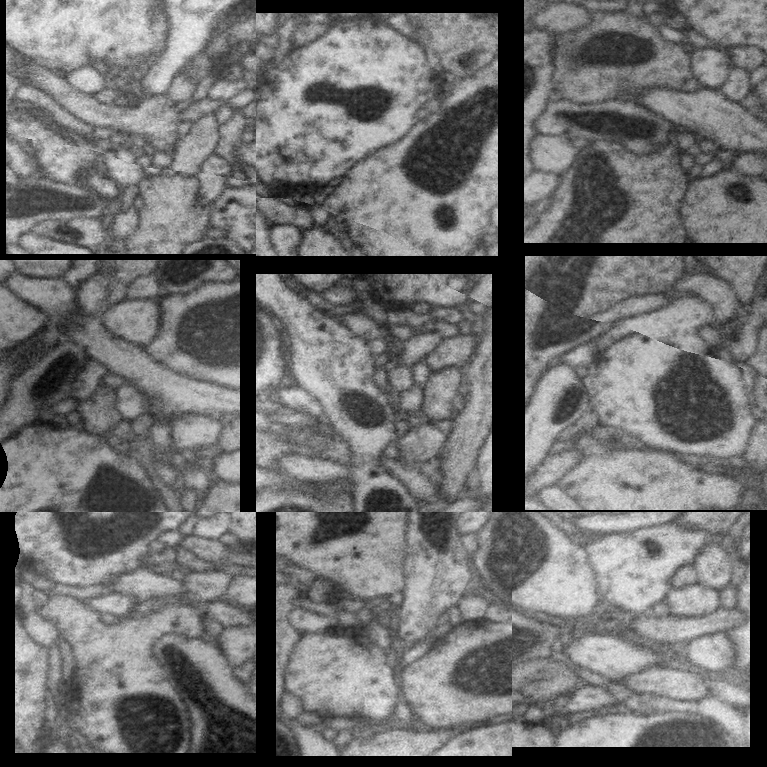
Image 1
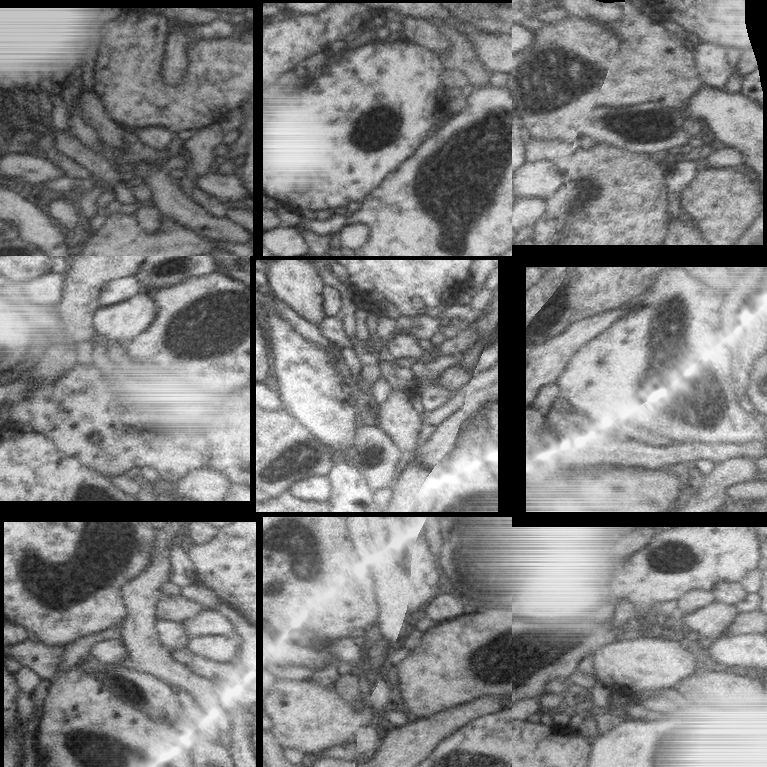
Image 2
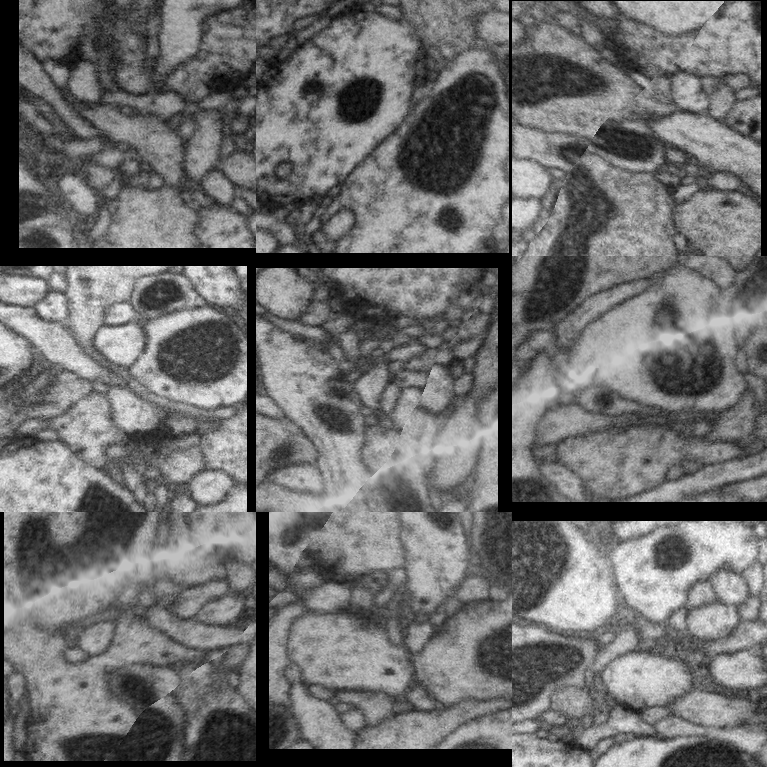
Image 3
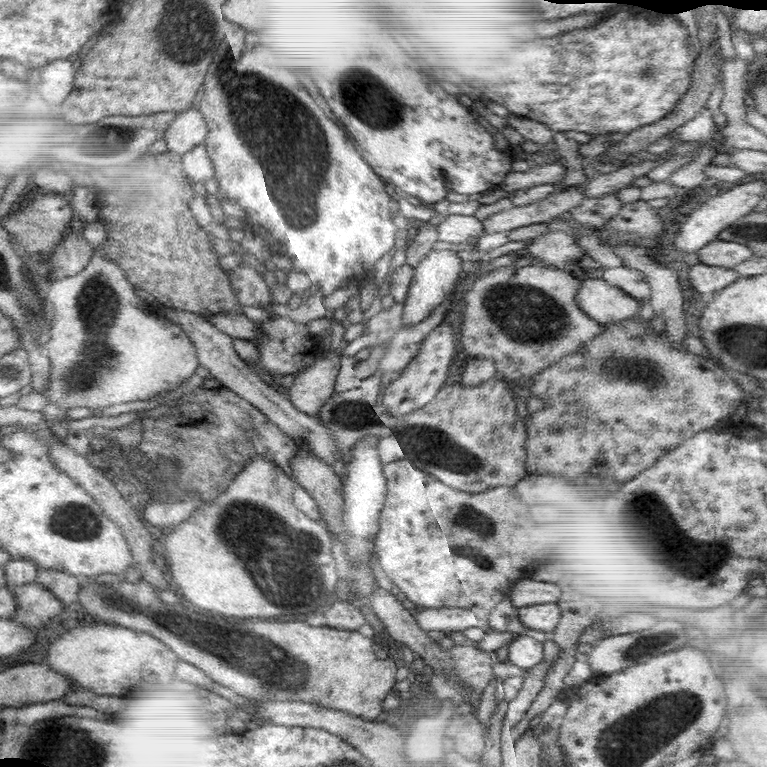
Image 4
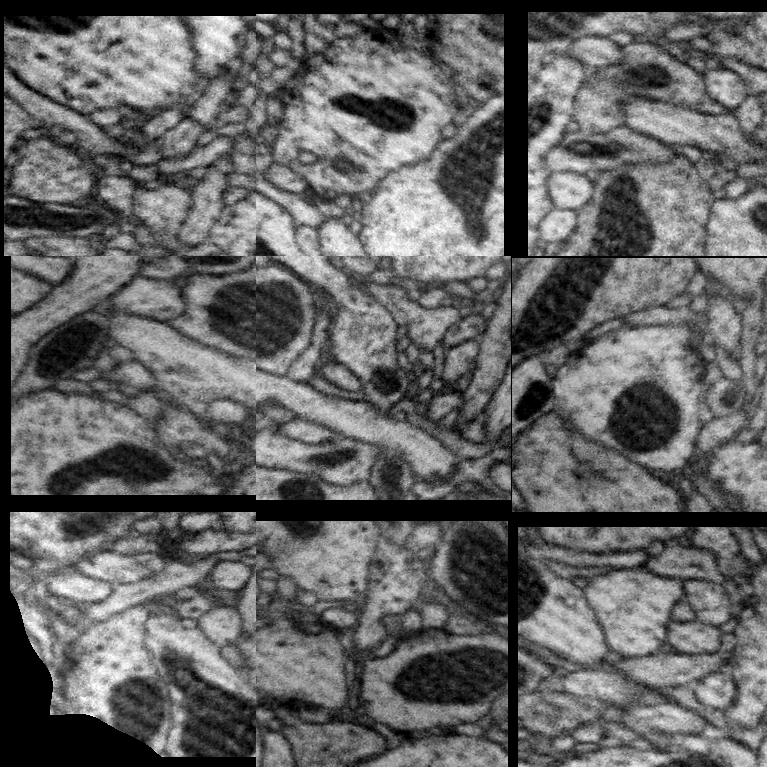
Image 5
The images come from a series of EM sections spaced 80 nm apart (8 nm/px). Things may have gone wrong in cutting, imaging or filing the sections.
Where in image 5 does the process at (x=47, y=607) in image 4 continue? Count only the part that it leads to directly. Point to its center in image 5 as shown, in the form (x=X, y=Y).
(x=696, y=638)

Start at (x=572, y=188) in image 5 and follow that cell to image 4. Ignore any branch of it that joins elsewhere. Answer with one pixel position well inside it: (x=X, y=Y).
(x=187, y=131)

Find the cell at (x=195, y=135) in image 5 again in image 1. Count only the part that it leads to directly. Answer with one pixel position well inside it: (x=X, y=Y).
(x=156, y=118)

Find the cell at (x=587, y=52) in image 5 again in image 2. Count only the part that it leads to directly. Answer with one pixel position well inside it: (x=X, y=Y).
(x=501, y=53)

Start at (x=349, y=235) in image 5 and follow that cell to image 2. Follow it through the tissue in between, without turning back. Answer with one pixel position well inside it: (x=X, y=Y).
(x=298, y=283)

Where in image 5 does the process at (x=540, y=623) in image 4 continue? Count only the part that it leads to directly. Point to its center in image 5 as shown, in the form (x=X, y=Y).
(x=228, y=575)

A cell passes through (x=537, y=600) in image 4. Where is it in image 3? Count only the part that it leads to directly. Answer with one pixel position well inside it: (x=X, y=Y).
(x=188, y=603)

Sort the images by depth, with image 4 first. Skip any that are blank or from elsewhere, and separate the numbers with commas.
4, 2, 3, 1, 5

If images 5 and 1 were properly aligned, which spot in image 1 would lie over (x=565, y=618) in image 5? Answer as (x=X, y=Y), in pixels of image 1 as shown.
(x=566, y=582)

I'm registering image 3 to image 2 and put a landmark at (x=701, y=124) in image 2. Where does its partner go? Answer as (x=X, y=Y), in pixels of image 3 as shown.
(x=686, y=151)

